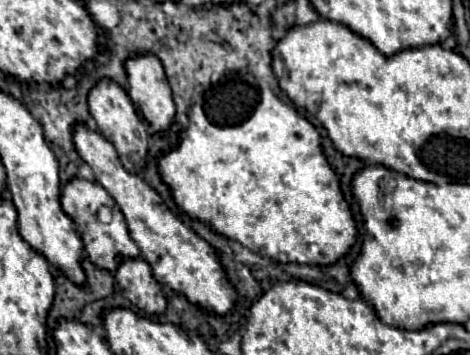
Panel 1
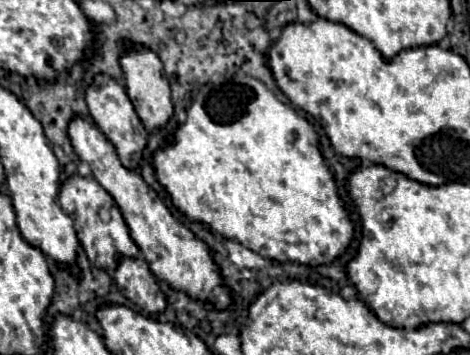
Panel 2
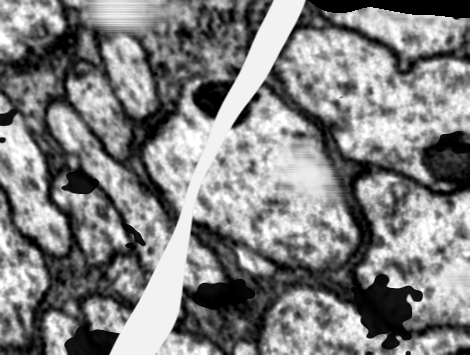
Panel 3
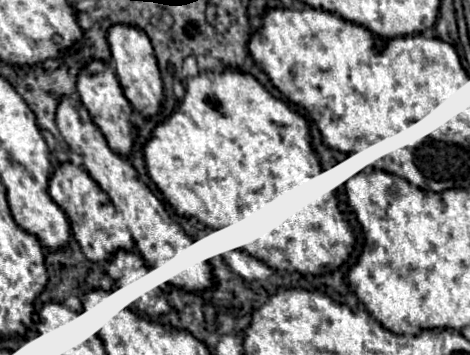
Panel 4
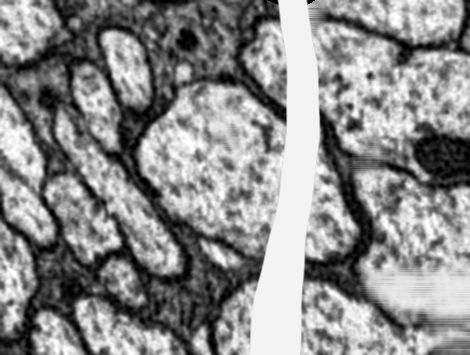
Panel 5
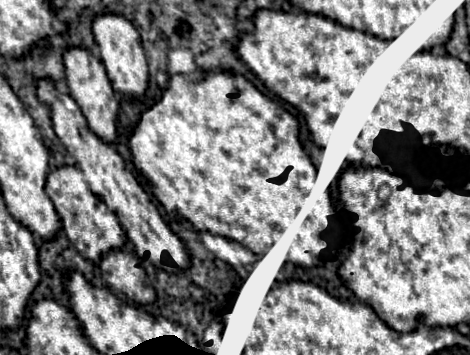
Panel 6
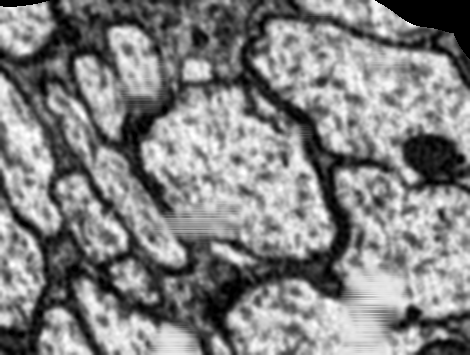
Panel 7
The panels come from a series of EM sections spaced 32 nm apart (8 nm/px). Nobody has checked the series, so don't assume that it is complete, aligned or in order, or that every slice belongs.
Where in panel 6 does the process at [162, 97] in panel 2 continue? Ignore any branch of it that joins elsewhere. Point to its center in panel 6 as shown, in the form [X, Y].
[120, 47]

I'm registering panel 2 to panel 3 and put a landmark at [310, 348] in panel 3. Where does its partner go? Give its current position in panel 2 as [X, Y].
[295, 341]

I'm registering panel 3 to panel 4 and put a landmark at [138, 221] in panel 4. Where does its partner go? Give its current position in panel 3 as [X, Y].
[138, 223]

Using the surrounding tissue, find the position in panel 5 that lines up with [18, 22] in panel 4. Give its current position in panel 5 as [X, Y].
[11, 23]

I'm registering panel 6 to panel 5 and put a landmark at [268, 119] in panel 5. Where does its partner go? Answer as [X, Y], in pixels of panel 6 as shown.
[274, 112]

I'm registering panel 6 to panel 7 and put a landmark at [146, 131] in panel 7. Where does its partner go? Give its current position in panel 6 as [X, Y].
[134, 123]

